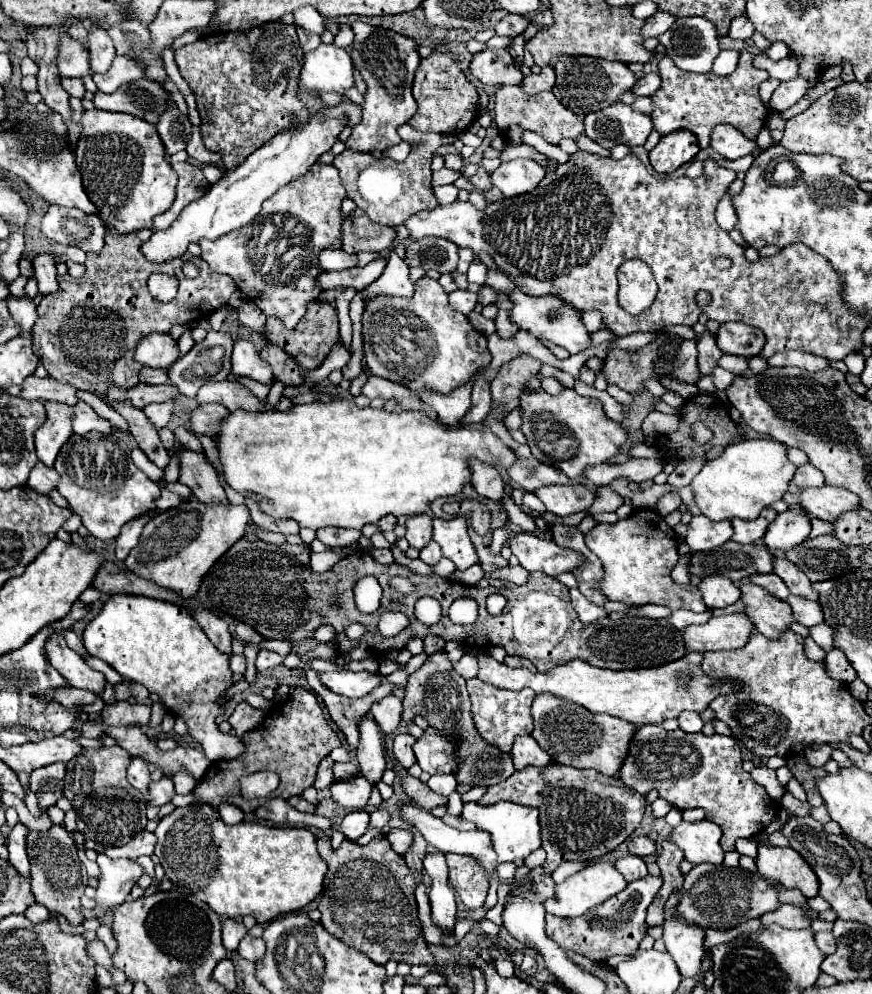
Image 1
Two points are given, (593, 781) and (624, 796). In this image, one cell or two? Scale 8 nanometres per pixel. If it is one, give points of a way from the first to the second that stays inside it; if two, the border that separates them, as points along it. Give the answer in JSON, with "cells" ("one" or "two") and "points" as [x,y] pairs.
{"cells":"one","points":[[610,790]]}

